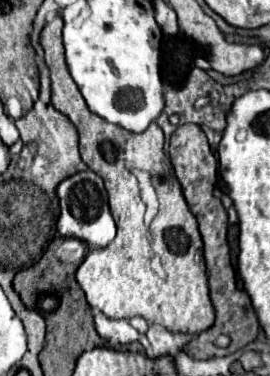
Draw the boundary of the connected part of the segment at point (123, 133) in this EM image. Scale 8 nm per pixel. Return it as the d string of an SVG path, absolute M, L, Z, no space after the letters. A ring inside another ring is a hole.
M54 16L42 30L42 46L52 78L52 104L78 128L82 160L90 170L102 176L110 210L118 226L114 242L110 242L106 248L90 250L76 272L76 280L84 290L88 304L102 310L110 320L142 316L150 324L164 324L164 328L174 332L200 334L202 330L208 330L214 324L214 306L208 296L202 238L198 232L198 222L180 190L180 182L174 174L168 176L164 168L164 160L168 156L164 153L163 131L158 124L150 124L146 132L134 134L106 122L88 110L86 100L72 80L64 60L60 16ZM158 172L162 172L160 180ZM140 174L150 176L158 198L158 212L148 228L142 218L142 200L138 188Z

